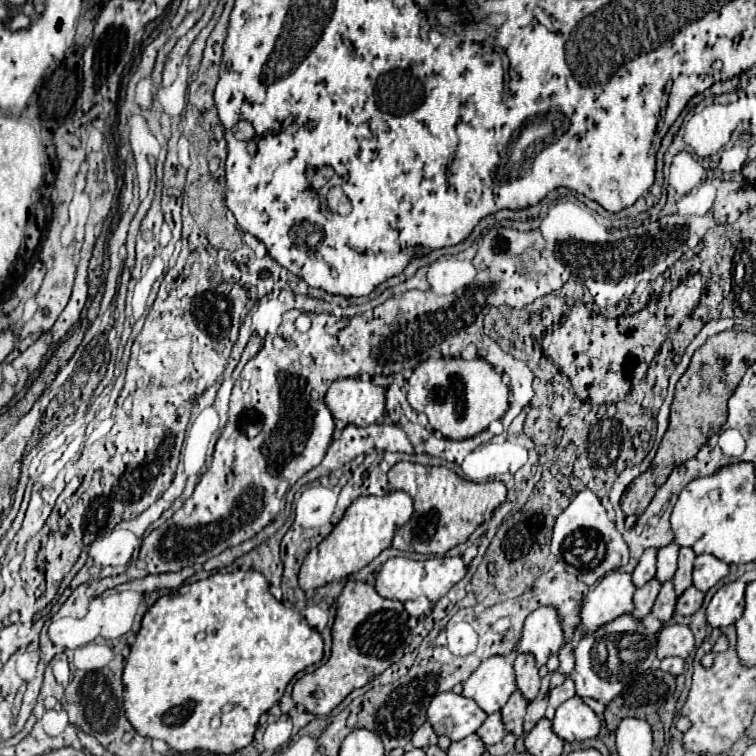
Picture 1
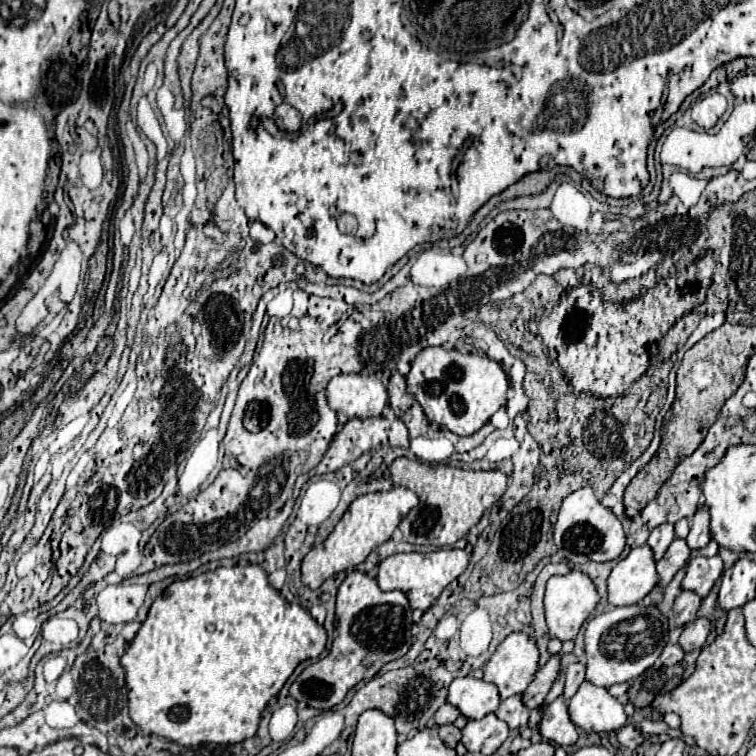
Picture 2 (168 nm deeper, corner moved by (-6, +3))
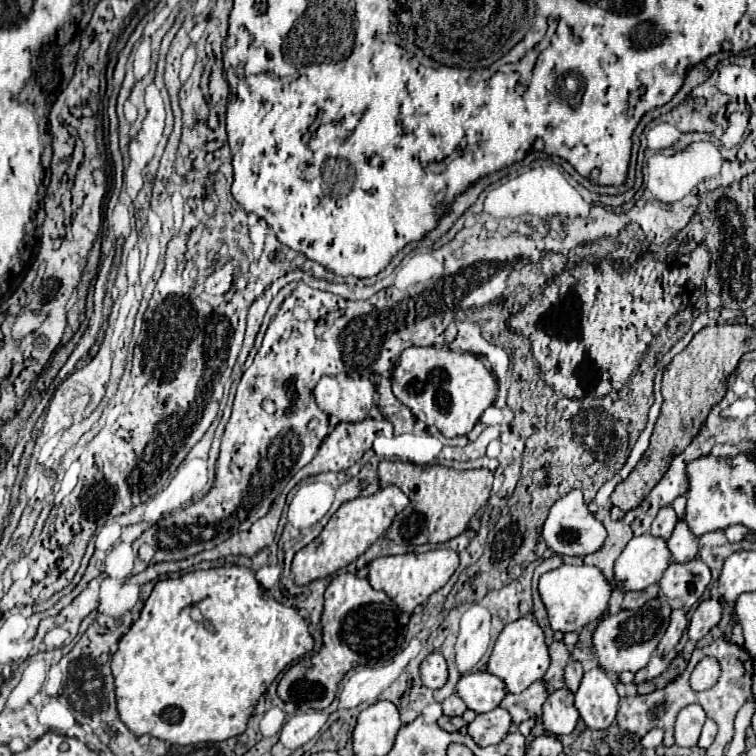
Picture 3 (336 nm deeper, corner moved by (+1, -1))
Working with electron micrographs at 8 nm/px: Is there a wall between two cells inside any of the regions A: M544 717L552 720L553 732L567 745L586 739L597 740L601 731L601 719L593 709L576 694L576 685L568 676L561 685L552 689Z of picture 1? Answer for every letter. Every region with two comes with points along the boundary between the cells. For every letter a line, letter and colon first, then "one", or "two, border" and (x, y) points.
A: two, border (575, 694), (555, 710), (552, 719)

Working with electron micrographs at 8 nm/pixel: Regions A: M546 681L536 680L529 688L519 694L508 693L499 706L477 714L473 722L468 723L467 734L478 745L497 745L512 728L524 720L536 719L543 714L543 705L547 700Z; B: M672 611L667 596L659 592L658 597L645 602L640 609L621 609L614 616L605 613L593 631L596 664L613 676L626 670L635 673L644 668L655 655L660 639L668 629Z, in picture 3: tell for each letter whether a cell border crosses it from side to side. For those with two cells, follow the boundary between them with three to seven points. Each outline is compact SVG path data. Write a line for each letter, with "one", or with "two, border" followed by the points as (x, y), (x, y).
A: two, border (499, 705), (509, 713), (514, 727)
B: one

